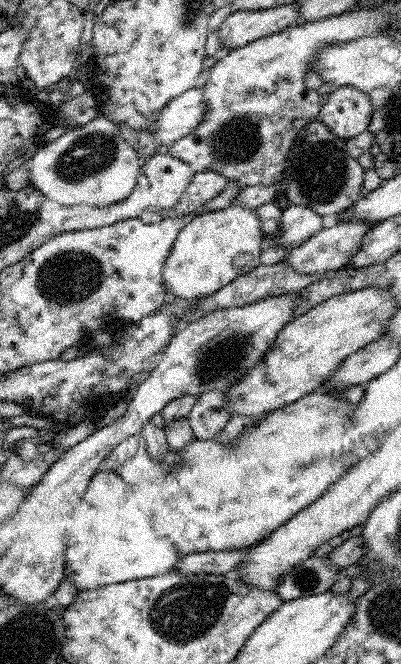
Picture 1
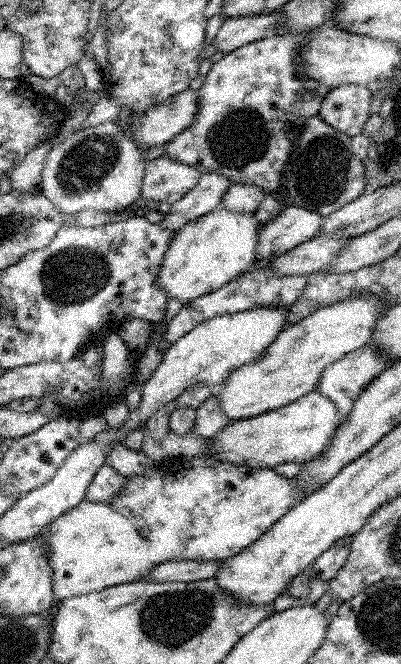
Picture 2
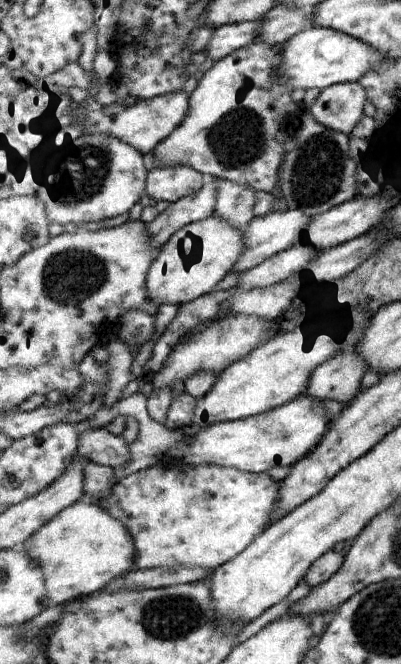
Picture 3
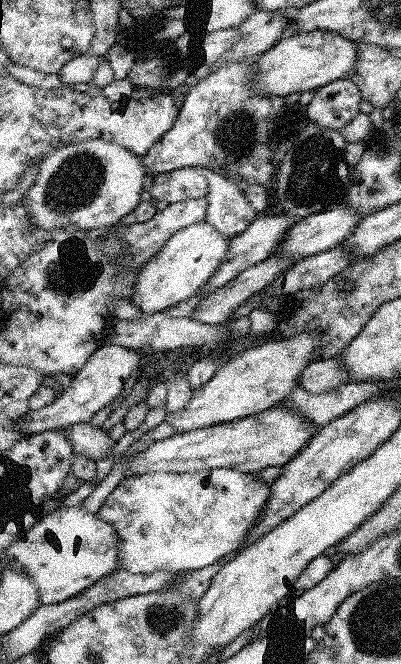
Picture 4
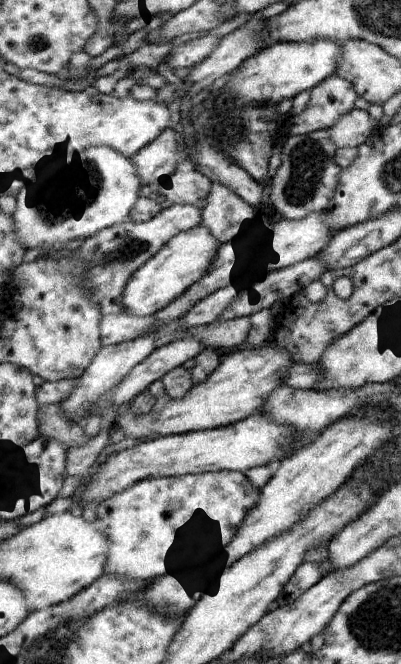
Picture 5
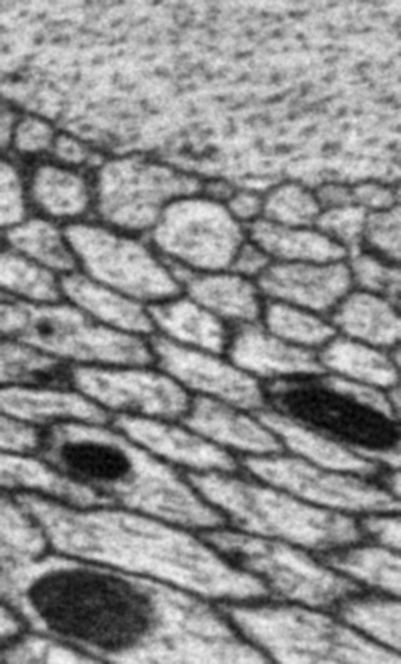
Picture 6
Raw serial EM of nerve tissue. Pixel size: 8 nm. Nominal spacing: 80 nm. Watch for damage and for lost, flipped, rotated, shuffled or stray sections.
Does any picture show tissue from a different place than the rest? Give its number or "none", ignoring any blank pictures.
6

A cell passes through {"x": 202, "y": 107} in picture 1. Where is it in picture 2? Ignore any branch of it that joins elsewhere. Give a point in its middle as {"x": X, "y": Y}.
{"x": 156, "y": 128}

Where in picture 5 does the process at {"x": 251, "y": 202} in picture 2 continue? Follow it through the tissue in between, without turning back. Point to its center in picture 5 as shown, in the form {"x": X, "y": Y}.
{"x": 226, "y": 216}

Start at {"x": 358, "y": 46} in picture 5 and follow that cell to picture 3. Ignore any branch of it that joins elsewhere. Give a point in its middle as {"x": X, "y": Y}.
{"x": 381, "y": 85}

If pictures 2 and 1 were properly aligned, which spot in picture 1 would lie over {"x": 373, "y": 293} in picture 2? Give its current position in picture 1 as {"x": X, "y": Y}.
{"x": 367, "y": 296}

